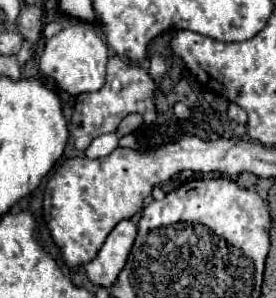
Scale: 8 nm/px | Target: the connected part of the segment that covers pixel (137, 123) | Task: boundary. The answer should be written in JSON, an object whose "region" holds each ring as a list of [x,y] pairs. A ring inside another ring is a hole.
{"region":[[[134,113],[126,116],[119,127],[117,128],[116,135],[119,138],[131,133],[143,124],[143,118],[140,114]]]}

